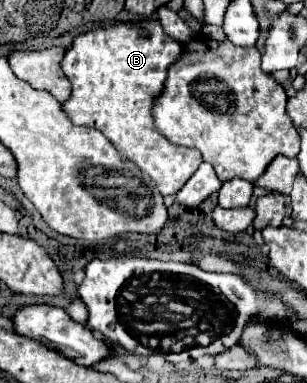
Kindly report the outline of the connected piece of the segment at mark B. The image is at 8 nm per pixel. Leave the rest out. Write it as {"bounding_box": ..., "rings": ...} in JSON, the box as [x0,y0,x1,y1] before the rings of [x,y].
{"bounding_box":[62,18,202,196],"rings":[[[144,18],[136,22],[114,22],[114,24],[100,26],[100,28],[78,34],[72,46],[66,50],[64,60],[62,60],[62,72],[72,84],[72,94],[62,104],[70,120],[74,124],[84,124],[84,126],[88,124],[92,128],[98,128],[124,154],[124,158],[132,160],[144,174],[148,174],[156,182],[158,192],[164,196],[178,194],[178,190],[188,182],[188,178],[196,172],[196,168],[202,162],[202,156],[198,150],[170,144],[156,130],[152,114],[150,114],[152,96],[164,88],[166,70],[172,62],[176,62],[180,52],[182,52],[180,42],[166,36],[158,20]]]}

